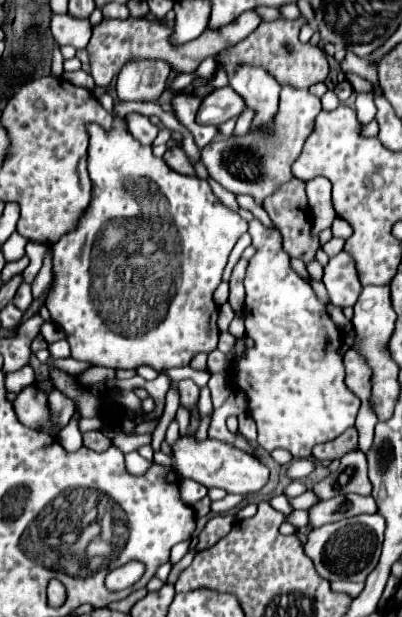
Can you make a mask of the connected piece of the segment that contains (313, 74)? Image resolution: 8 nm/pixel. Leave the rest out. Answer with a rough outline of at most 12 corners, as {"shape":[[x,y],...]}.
{"shape":[[297,20],[261,22],[219,52],[215,72],[259,66],[281,86],[309,88],[329,72]]}

